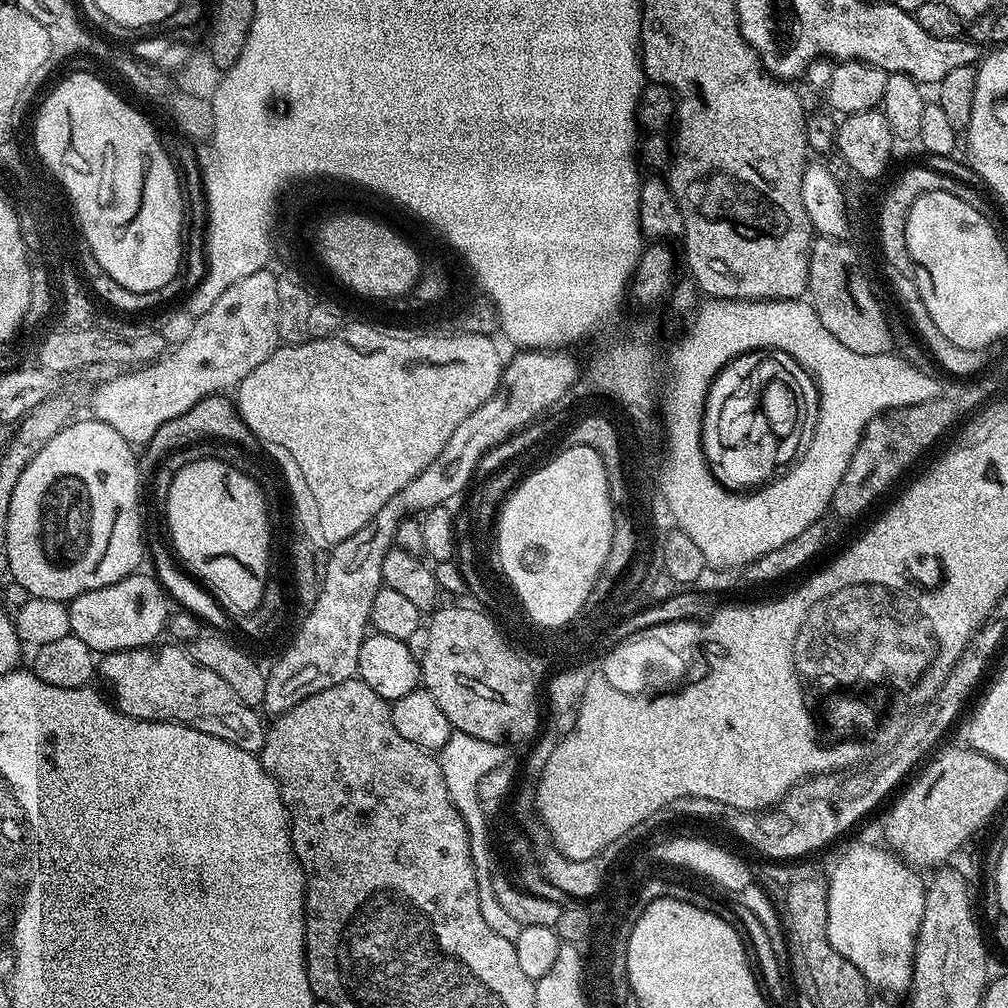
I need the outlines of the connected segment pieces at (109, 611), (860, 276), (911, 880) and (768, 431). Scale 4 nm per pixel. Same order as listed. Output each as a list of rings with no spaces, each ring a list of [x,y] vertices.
[[[133,574],[122,578],[118,582],[114,582],[110,586],[102,586],[98,590],[86,590],[86,594],[78,594],[73,600],[67,601],[68,613],[70,614],[70,633],[78,637],[82,642],[86,642],[86,646],[90,646],[93,654],[107,654],[110,652],[121,652],[122,650],[130,650],[131,648],[146,648],[157,643],[156,640],[160,635],[164,636],[166,632],[166,625],[170,615],[170,597],[165,592],[163,585],[157,580],[155,575],[148,574],[148,576],[140,576],[141,574]]]
[[[817,235],[813,239],[807,290],[812,309],[816,311],[818,318],[822,318],[822,326],[826,326],[826,330],[830,330],[830,334],[834,334],[834,338],[838,338],[838,342],[842,342],[842,346],[854,350],[854,354],[891,353],[893,351],[892,332],[888,329],[884,308],[876,301],[876,296],[872,293],[872,288],[868,285],[863,270],[860,269],[860,260],[848,243],[847,239],[836,240],[832,236]]]
[[[852,844],[840,856],[840,861],[832,868],[832,877],[827,877],[828,885],[828,941],[830,946],[834,946],[834,950],[838,950],[838,954],[842,954],[842,958],[846,958],[854,966],[858,966],[858,970],[868,979],[869,985],[873,989],[881,988],[881,993],[896,994],[892,992],[907,993],[912,987],[912,959],[916,953],[916,936],[920,932],[920,923],[922,922],[922,914],[924,913],[924,889],[925,881],[920,881],[921,873],[917,869],[907,865],[898,856],[894,855],[887,847],[875,848],[872,844]]]
[[[759,348],[735,356],[729,364],[724,365],[721,372],[714,374],[707,394],[702,418],[702,428],[706,428],[706,434],[701,430],[698,442],[702,442],[709,456],[716,455],[720,459],[727,454],[750,452],[750,462],[760,462],[760,472],[764,468],[764,476],[769,482],[805,458],[804,453],[794,455],[792,428],[817,428],[820,391],[813,380],[812,368],[797,362],[796,355],[788,353],[788,348]]]

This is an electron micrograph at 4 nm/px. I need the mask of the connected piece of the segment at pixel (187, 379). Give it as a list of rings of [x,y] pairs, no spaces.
[[[268,270],[255,272],[250,274],[250,278],[242,278],[242,282],[234,282],[234,286],[230,286],[230,290],[226,290],[226,294],[222,294],[222,298],[218,298],[218,302],[214,302],[214,306],[210,306],[210,310],[191,325],[188,337],[177,346],[176,352],[169,351],[163,358],[145,364],[139,370],[125,371],[112,382],[96,386],[95,419],[106,426],[114,426],[114,430],[118,430],[129,444],[143,446],[154,438],[154,430],[170,422],[170,418],[186,414],[186,410],[202,398],[224,394],[239,386],[250,370],[262,366],[262,362],[266,362],[266,358],[270,358],[270,354],[274,354],[282,344],[278,326],[278,279],[270,273]]]

